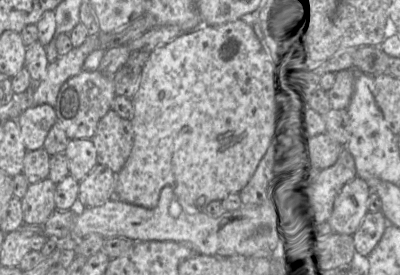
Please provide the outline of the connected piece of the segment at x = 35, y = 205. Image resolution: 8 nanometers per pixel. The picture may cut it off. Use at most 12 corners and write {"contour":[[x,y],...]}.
{"contour":[[49,178],[29,185],[21,199],[25,224],[43,225],[56,210]]}

